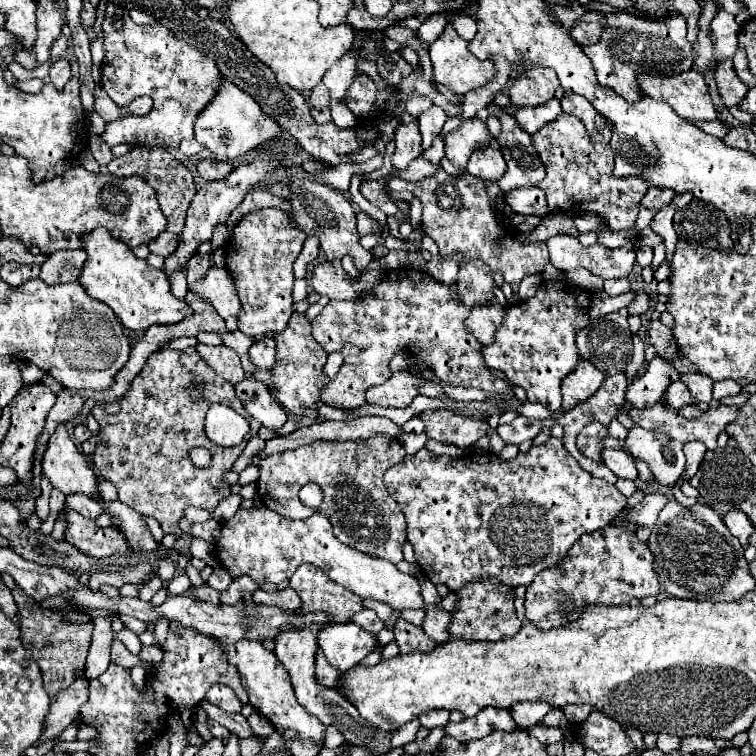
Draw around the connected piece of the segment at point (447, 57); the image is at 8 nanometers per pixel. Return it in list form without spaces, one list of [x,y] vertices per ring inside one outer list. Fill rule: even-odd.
[[[448,22],[442,36],[430,44],[428,48],[430,52],[430,60],[432,60],[432,70],[434,70],[434,80],[440,82],[442,86],[446,86],[448,90],[456,92],[456,94],[466,94],[468,90],[474,90],[478,86],[484,86],[486,82],[492,80],[494,76],[494,64],[492,60],[478,60],[466,46],[466,40],[462,40],[456,30],[452,28],[452,24]]]

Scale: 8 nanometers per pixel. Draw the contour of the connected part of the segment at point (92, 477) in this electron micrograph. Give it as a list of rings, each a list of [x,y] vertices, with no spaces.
[[[58,424],[42,454],[42,474],[48,476],[54,488],[62,494],[80,492],[98,498],[96,474],[70,440],[64,424]]]

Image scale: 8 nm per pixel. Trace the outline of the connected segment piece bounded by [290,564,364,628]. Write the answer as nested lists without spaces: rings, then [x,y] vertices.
[[[302,564],[290,578],[290,588],[298,592],[302,598],[300,614],[308,612],[324,612],[328,614],[330,622],[324,628],[338,622],[348,622],[352,614],[364,610],[364,602],[354,592],[342,588],[340,584],[332,582],[324,570],[312,564]]]

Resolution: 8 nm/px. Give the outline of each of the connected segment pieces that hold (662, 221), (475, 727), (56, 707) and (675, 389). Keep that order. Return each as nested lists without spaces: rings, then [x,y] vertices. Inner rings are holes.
[[[668,204],[668,206],[664,206],[664,208],[654,216],[654,220],[650,222],[650,228],[664,238],[666,257],[669,260],[669,265],[672,255],[674,254],[674,246],[676,246],[676,242],[678,242],[678,236],[676,236],[674,226],[672,226],[672,216],[674,216],[674,212],[676,212],[676,210]]]
[[[488,708],[488,710],[480,710],[480,714],[476,714],[474,718],[464,718],[458,724],[448,722],[446,734],[452,734],[460,742],[470,742],[470,740],[484,738],[484,736],[492,734],[494,730],[512,732],[516,728],[518,726],[512,718],[512,710],[492,710],[492,708]]]
[[[82,676],[78,678],[70,688],[62,690],[56,698],[56,702],[50,706],[50,714],[46,718],[46,730],[42,738],[36,742],[36,746],[44,740],[56,738],[70,722],[80,714],[80,706],[88,702],[88,678]]]
[[[672,382],[672,386],[666,392],[666,402],[668,402],[668,406],[672,406],[676,410],[682,406],[688,406],[688,404],[698,406],[698,400],[692,398],[692,394],[684,386],[684,382]]]

